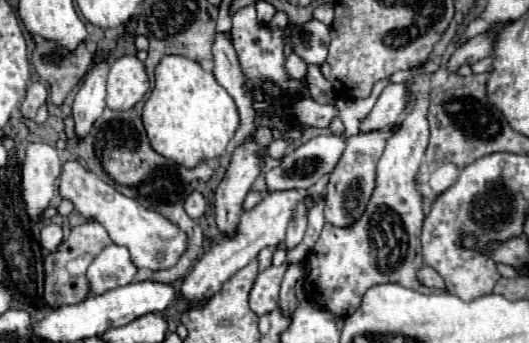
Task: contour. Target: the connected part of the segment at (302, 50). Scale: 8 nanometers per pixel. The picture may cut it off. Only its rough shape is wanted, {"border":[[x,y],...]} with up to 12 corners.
{"border":[[318,20],[286,30],[306,64],[324,64],[330,28]]}

